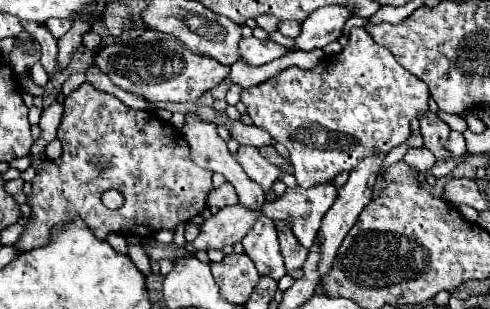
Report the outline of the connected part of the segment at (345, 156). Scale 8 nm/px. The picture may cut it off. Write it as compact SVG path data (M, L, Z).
M352 28L346 48L338 56L326 56L316 68L302 70L290 66L278 76L242 90L240 100L246 106L252 124L268 130L268 134L284 144L290 152L294 166L294 178L298 186L310 188L320 182L336 178L340 172L350 172L354 166L374 154L374 150L390 152L410 136L410 122L418 118L422 110L428 110L430 92L420 78L406 72L390 54L390 50L378 46L364 28Z

